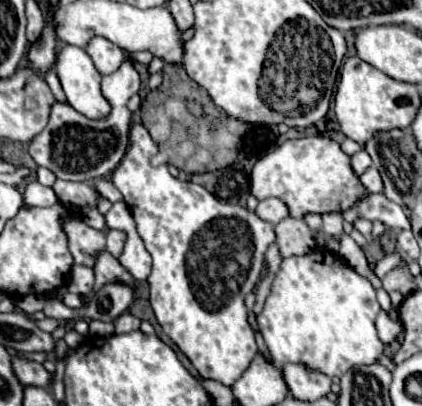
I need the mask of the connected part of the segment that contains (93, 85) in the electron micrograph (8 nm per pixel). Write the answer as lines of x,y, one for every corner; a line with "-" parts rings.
63,45
55,63
57,77
65,91
67,103
89,119
103,119
111,105
101,95
101,75
85,49

